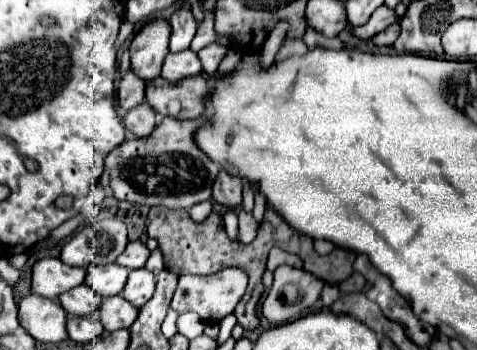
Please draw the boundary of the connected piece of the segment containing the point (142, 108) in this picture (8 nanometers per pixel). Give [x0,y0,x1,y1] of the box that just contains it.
[123,103,157,137]

